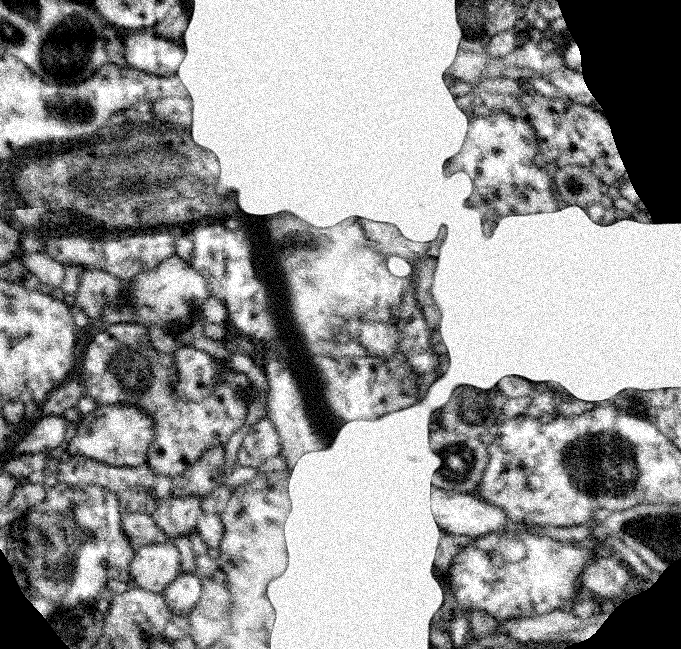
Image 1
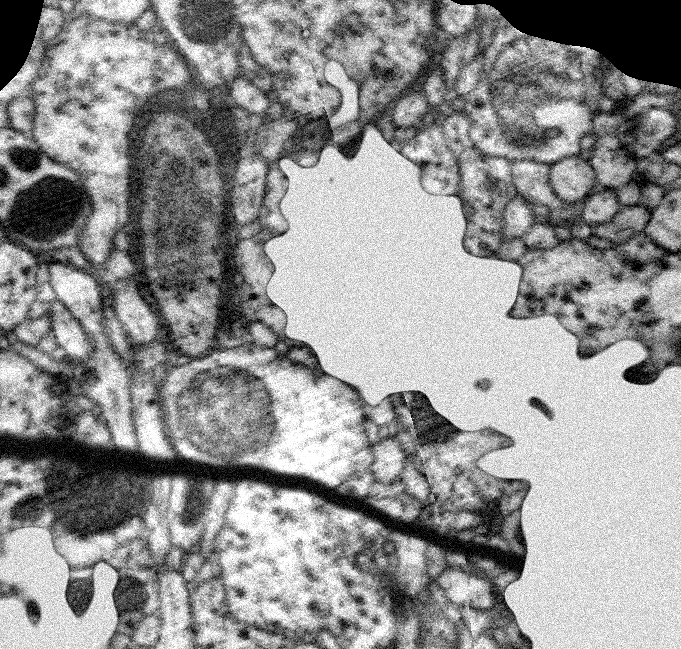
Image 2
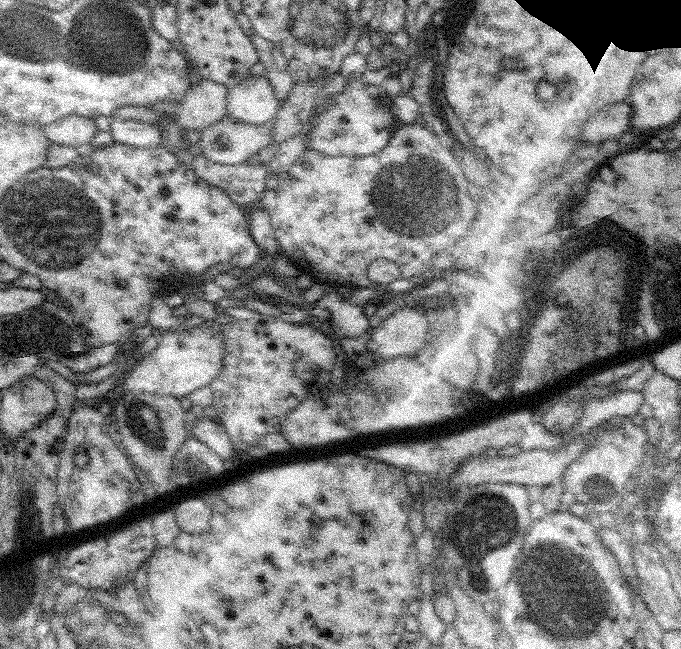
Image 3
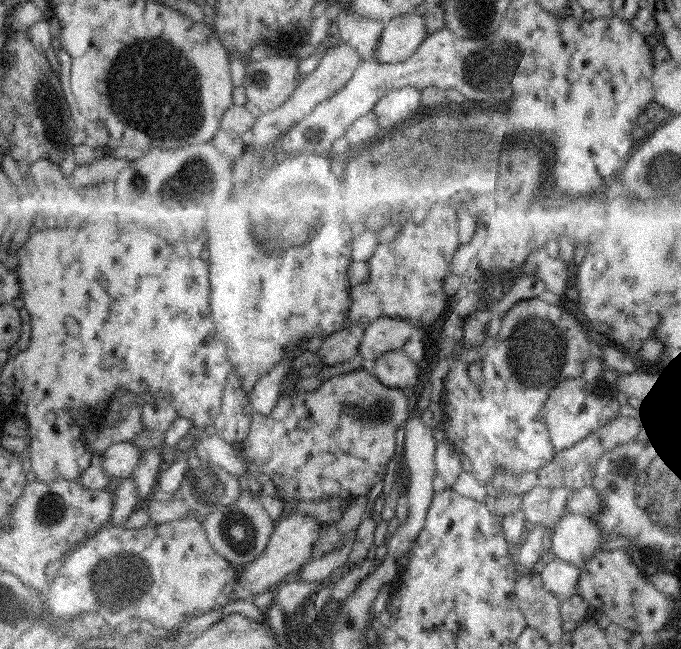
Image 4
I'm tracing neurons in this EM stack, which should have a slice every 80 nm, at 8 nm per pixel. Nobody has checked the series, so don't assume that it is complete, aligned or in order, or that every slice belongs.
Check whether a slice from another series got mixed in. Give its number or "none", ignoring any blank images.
none

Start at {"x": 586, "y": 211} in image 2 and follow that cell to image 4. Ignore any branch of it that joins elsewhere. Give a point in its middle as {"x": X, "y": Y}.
{"x": 561, "y": 579}

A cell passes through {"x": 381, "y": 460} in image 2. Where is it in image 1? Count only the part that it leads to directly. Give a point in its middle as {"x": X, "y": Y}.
{"x": 380, "y": 339}

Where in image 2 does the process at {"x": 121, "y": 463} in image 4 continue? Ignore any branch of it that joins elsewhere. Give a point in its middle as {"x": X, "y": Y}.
{"x": 458, "y": 587}

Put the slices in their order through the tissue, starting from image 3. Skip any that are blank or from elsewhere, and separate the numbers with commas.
3, 4, 1, 2

